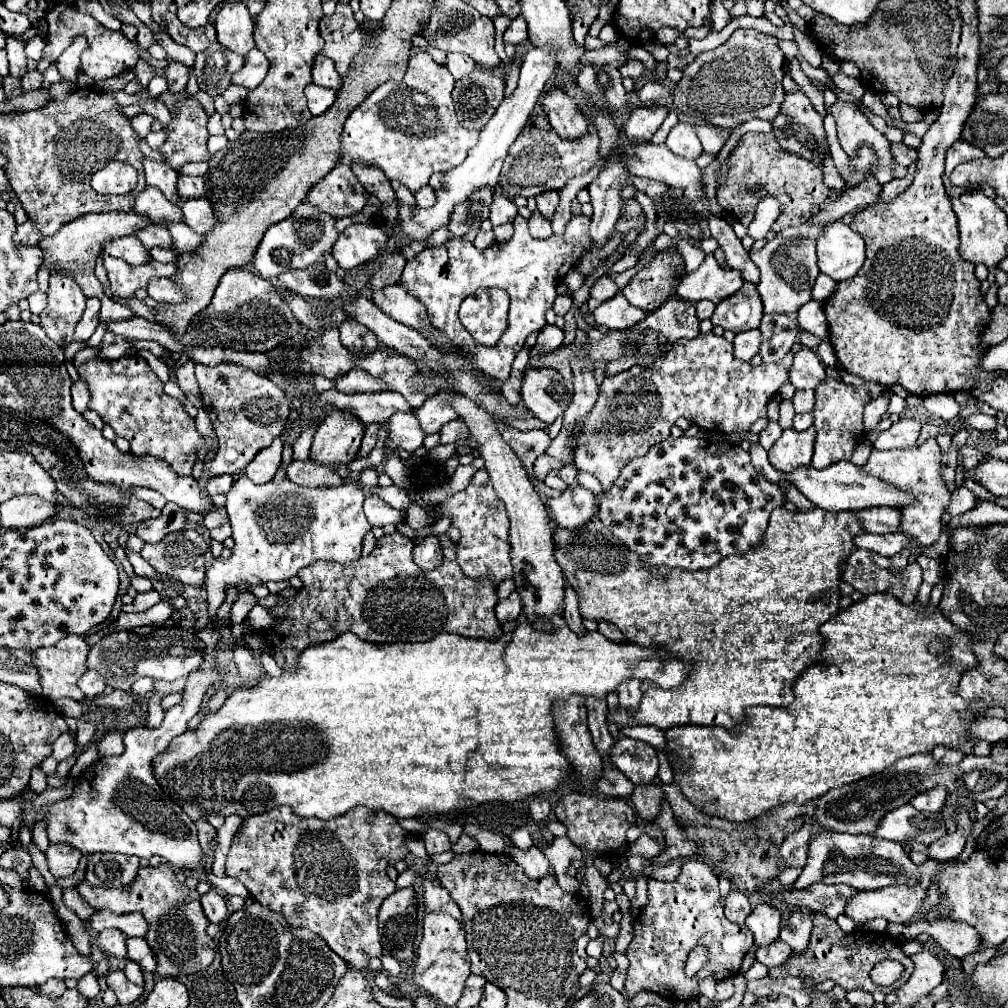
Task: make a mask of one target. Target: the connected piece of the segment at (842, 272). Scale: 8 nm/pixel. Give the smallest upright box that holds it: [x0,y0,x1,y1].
[816,220,866,282]

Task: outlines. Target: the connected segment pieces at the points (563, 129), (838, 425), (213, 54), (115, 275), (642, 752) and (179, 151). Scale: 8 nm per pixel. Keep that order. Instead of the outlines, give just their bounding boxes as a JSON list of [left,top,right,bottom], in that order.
[[542,88,590,140],[812,376,872,470],[194,42,244,98],[104,256,178,298],[610,736,658,786],[160,98,210,170]]

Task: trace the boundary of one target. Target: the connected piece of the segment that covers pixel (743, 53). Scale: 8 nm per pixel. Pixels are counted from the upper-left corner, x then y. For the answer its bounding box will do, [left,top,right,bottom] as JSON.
[672,30,784,128]

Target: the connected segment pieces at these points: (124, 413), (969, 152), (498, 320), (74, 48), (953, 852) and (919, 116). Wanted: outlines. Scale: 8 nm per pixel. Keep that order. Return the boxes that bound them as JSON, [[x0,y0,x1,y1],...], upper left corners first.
[[74,348,202,476],[944,140,984,176],[460,288,508,346],[56,38,86,82],[926,810,972,862],[900,104,923,123]]

